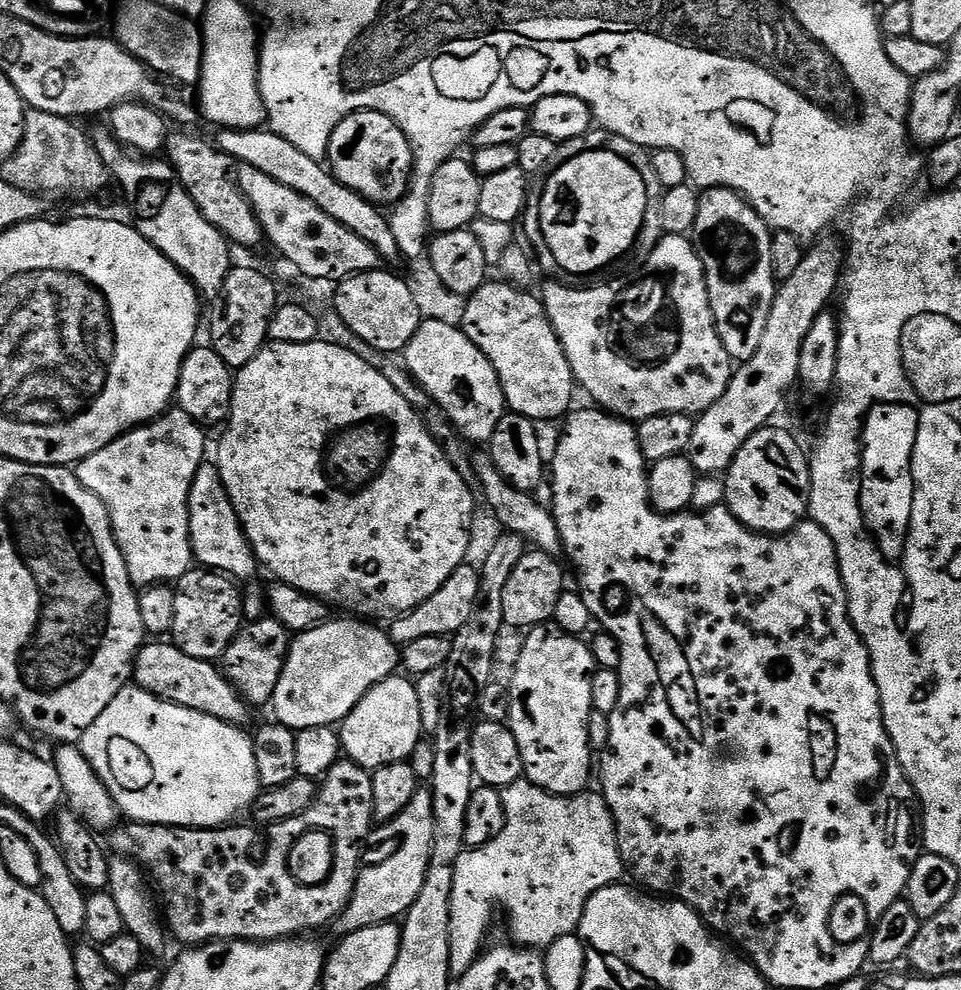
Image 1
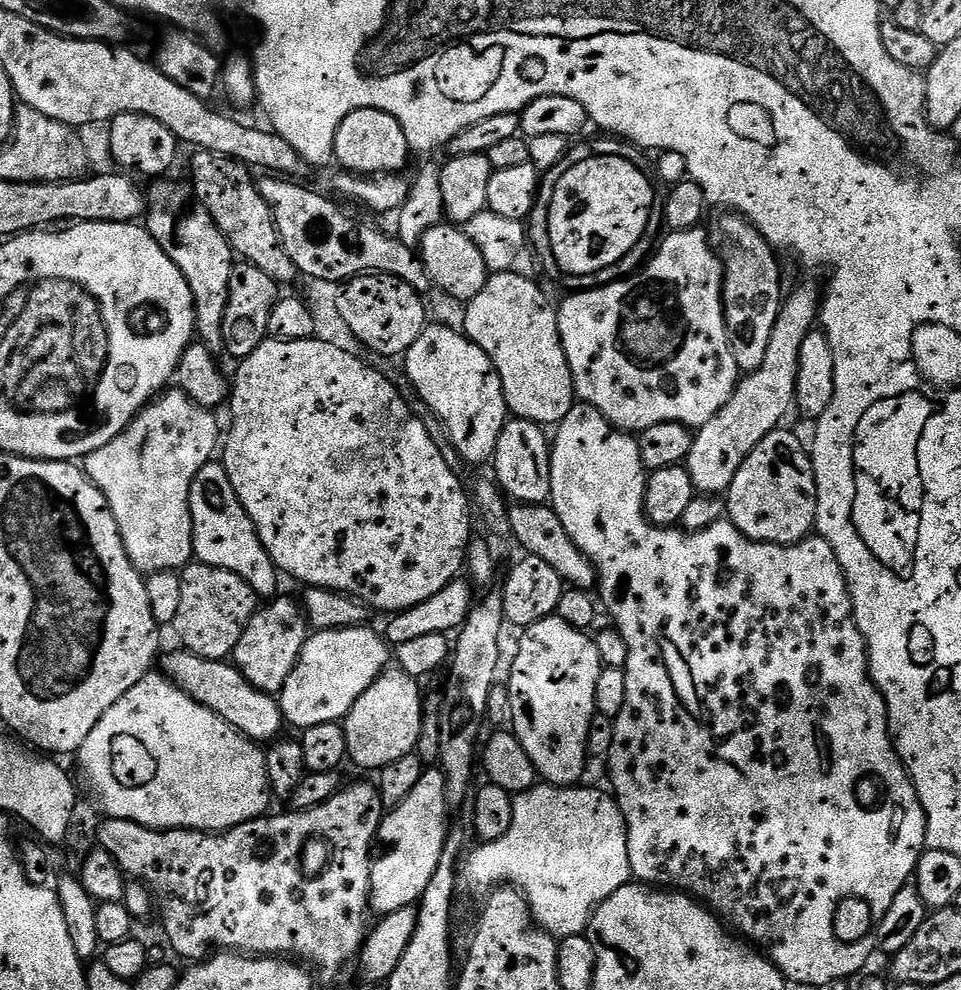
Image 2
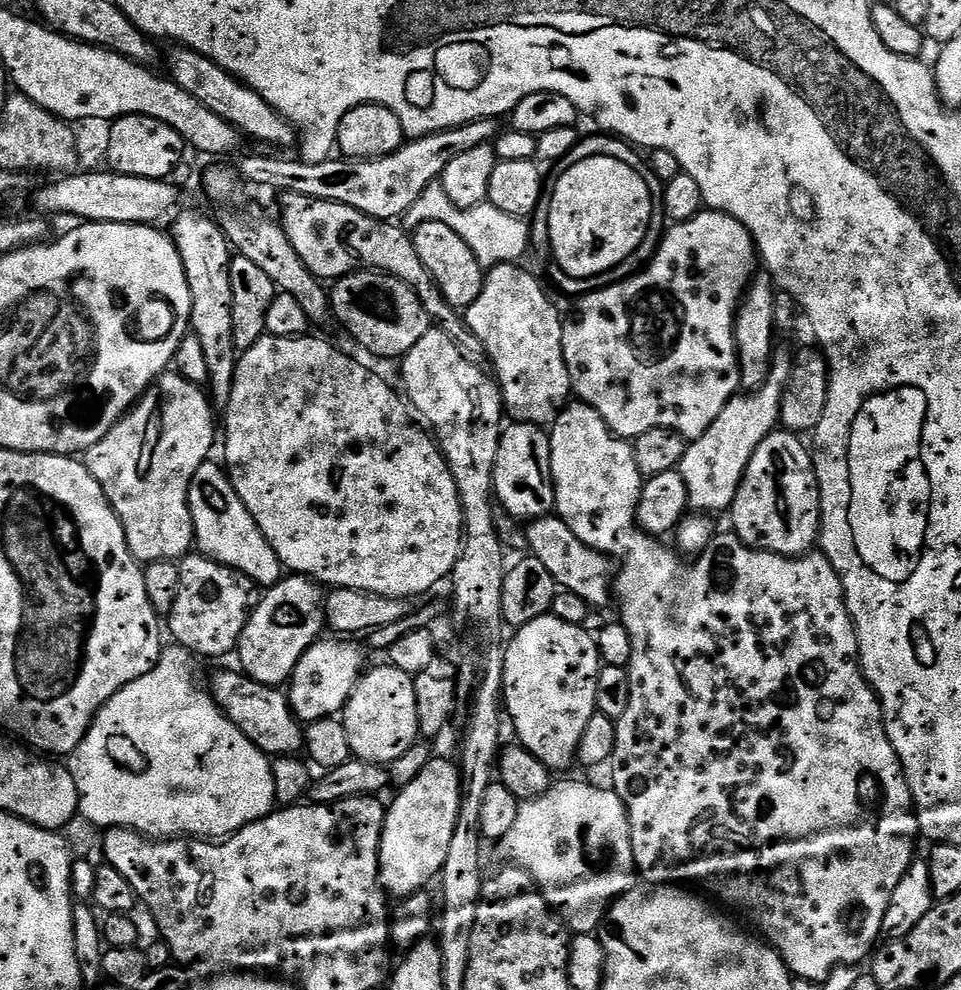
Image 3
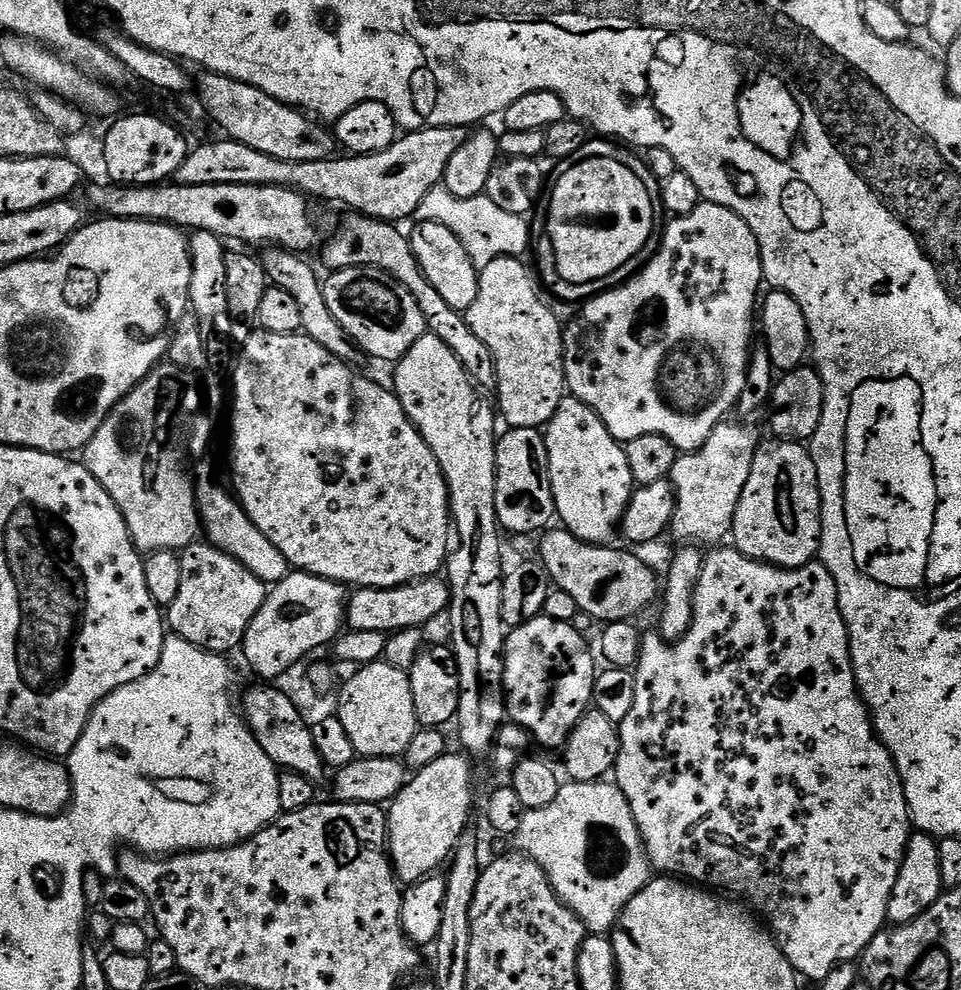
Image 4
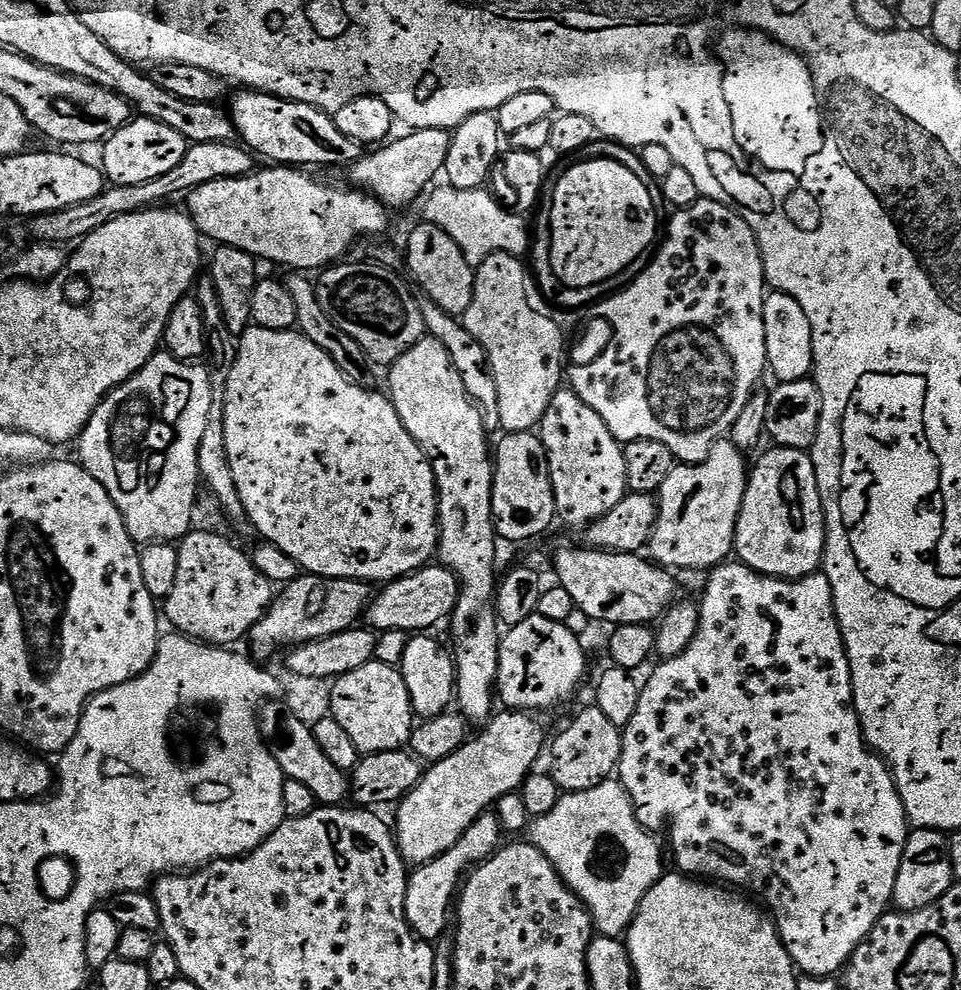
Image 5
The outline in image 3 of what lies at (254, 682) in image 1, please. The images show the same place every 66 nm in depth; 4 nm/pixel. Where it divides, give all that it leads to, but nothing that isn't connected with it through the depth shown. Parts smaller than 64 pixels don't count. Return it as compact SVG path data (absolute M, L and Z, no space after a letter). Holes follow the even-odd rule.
M288 574L267 589L253 608L246 630L242 630L238 657L244 675L271 688L287 685L302 654L306 654L308 647L321 639L323 632L320 631L325 631L325 603L325 593L307 576Z

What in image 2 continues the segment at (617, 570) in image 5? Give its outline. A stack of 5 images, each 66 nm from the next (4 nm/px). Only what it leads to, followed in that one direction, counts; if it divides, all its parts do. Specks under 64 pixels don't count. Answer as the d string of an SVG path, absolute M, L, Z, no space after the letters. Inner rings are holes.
M513 503L509 507L510 529L513 530L512 540L524 547L523 551L534 558L542 558L563 578L565 585L573 588L592 590L597 587L596 567L584 557L570 542L570 534L566 534L566 526L562 526L562 518L547 503L522 504Z

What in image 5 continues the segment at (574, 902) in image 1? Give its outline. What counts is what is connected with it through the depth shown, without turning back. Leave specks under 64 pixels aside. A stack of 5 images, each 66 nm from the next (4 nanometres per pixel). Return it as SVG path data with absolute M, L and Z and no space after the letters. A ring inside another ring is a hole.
M609 778L590 790L564 792L550 814L535 817L530 824L531 843L558 870L558 874L588 907L595 931L602 936L623 937L638 914L638 906L650 889L665 875L664 856L655 835L638 822L628 791L619 779Z

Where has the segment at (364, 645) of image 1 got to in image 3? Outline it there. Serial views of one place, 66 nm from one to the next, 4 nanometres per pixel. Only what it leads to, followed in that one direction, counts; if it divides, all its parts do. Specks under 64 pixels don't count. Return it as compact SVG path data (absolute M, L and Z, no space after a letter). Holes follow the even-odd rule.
M321 638L310 645L306 654L292 671L292 678L286 688L286 695L292 711L297 720L311 722L314 720L327 720L343 713L350 694L354 690L356 681L365 671L364 652L348 638Z

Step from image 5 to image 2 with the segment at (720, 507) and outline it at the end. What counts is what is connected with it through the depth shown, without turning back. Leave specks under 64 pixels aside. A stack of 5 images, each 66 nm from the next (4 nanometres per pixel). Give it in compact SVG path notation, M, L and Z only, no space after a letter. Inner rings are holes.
M793 287L781 303L762 366L741 375L726 406L722 406L722 410L718 410L718 414L714 414L714 418L710 418L710 422L703 424L693 435L686 467L697 493L727 493L730 482L734 482L734 474L738 474L738 466L742 466L750 450L754 450L766 434L777 431L783 425L780 423L784 415L793 411L798 382L798 350L802 350L806 334L817 327L822 303L819 291L816 293L812 288L800 287Z

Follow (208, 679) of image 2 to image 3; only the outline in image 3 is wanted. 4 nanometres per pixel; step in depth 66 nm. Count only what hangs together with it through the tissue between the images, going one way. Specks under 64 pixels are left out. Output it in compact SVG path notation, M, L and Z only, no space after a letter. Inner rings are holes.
M235 671L213 674L210 695L216 705L230 718L230 722L234 722L234 726L238 726L238 730L242 730L246 738L250 738L250 742L254 742L254 746L264 751L265 756L297 755L304 747L304 728L292 711L287 695L280 688L254 682L243 671Z

